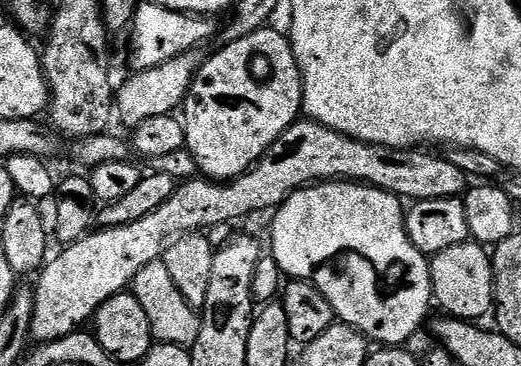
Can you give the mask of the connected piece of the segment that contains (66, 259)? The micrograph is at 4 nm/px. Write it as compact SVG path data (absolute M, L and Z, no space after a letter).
M299 119L290 126L289 129L284 131L284 135L280 135L280 139L276 139L276 143L270 150L257 161L253 169L250 169L246 173L241 173L240 176L235 177L232 181L211 181L209 179L191 179L181 182L175 188L172 196L168 199L168 203L164 203L160 207L156 207L156 211L152 211L152 215L144 215L144 219L136 219L136 223L128 223L124 227L112 227L111 229L102 227L97 231L91 231L86 236L79 239L76 243L65 246L61 251L47 260L44 268L41 270L38 285L36 284L36 290L34 292L34 322L32 323L32 331L30 332L30 340L34 343L45 343L48 341L58 341L62 337L66 337L69 333L75 332L79 327L91 320L94 314L98 312L98 308L103 305L108 299L112 299L112 295L123 292L133 282L134 276L136 276L141 269L148 267L152 262L159 260L165 254L166 250L174 244L178 238L183 237L185 233L196 233L199 231L209 231L212 228L218 226L229 226L232 221L241 222L243 219L250 216L250 214L258 211L264 211L265 209L277 210L278 206L282 205L291 197L298 189L307 188L315 183L321 183L324 181L356 181L363 185L375 185L377 189L386 189L390 193L395 193L396 196L409 199L411 202L427 201L428 199L448 199L449 197L461 198L465 194L468 188L468 178L464 171L460 171L460 167L456 167L456 163L450 161L449 156L442 155L437 157L437 152L423 151L421 148L415 147L413 149L389 149L383 145L369 145L367 141L357 141L355 137L349 137L344 135L340 131L335 129L329 129L324 127L320 123L309 119Z

